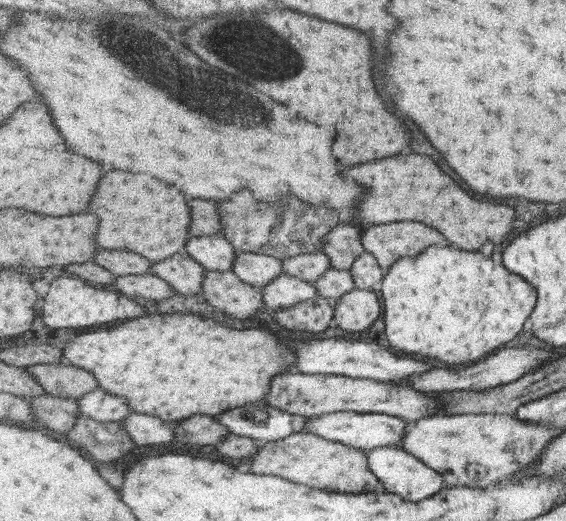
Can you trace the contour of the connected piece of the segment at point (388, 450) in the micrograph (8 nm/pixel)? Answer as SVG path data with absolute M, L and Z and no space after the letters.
M386 446L380 449L374 449L367 452L368 463L374 474L382 482L384 490L402 495L406 500L418 502L441 492L444 488L444 475L440 471L434 470L434 467L426 465L422 459L416 455L408 453L401 446Z

